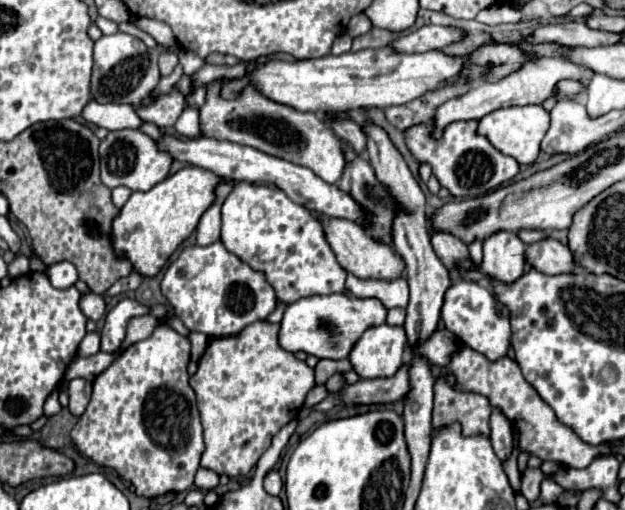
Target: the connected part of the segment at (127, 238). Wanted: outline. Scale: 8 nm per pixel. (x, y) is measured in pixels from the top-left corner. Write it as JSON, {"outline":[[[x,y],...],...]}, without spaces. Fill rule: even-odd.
{"outline":[[[186,166],[148,192],[134,192],[112,224],[112,244],[116,254],[126,256],[142,276],[158,274],[168,256],[194,232],[200,216],[214,204],[216,186],[222,182],[226,182],[226,178],[210,170]]]}

